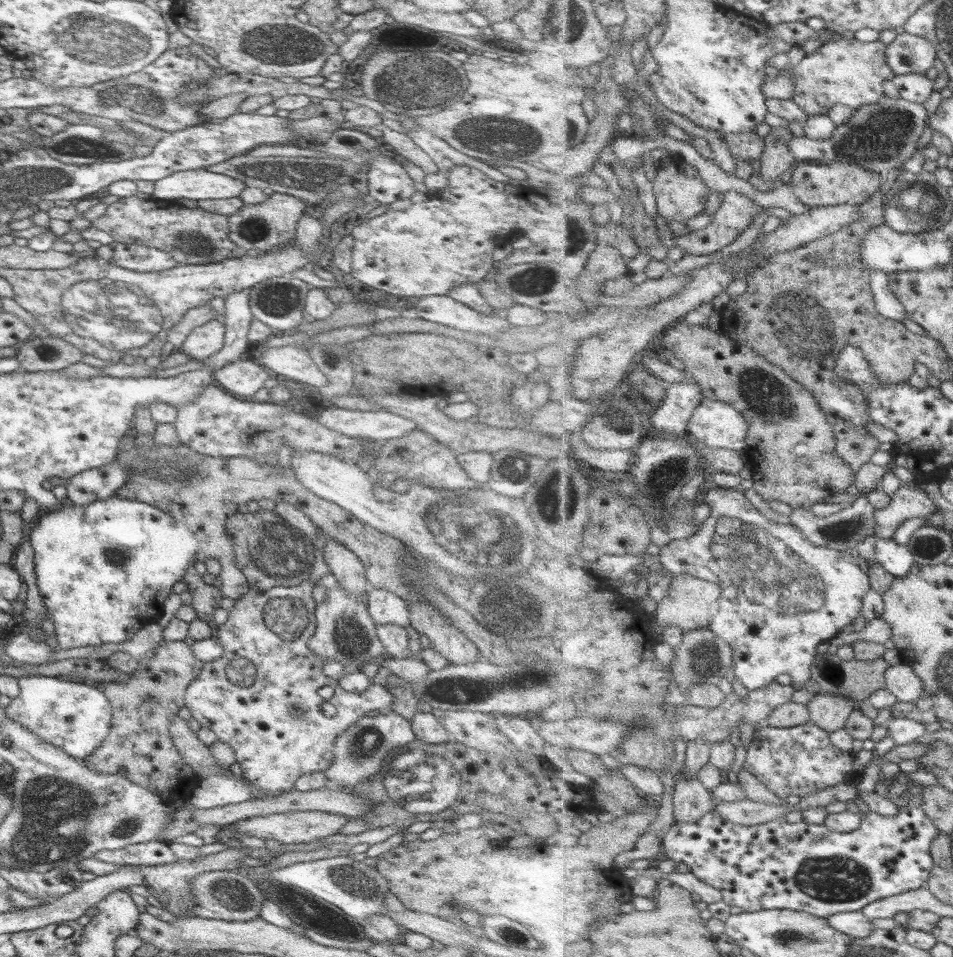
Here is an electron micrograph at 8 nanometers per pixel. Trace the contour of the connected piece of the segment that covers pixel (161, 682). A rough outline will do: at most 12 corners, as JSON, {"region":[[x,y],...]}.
{"region":[[161,639],[129,683],[80,681],[112,708],[83,763],[171,805],[198,778],[168,718],[203,663]]}

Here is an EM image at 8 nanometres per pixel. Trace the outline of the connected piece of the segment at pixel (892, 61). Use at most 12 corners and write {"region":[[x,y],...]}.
{"region":[[898,34],[885,53],[894,76],[925,74],[937,50],[928,38]]}

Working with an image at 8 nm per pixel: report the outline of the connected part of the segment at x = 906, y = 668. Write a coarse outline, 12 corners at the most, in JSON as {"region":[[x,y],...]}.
{"region":[[900,662],[885,674],[888,689],[903,703],[925,698],[926,686]]}

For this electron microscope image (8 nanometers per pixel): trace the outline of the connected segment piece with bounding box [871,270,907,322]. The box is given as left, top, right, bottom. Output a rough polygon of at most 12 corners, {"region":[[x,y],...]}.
{"region":[[874,270],[873,296],[877,312],[889,320],[907,318],[889,289],[886,273]]}

